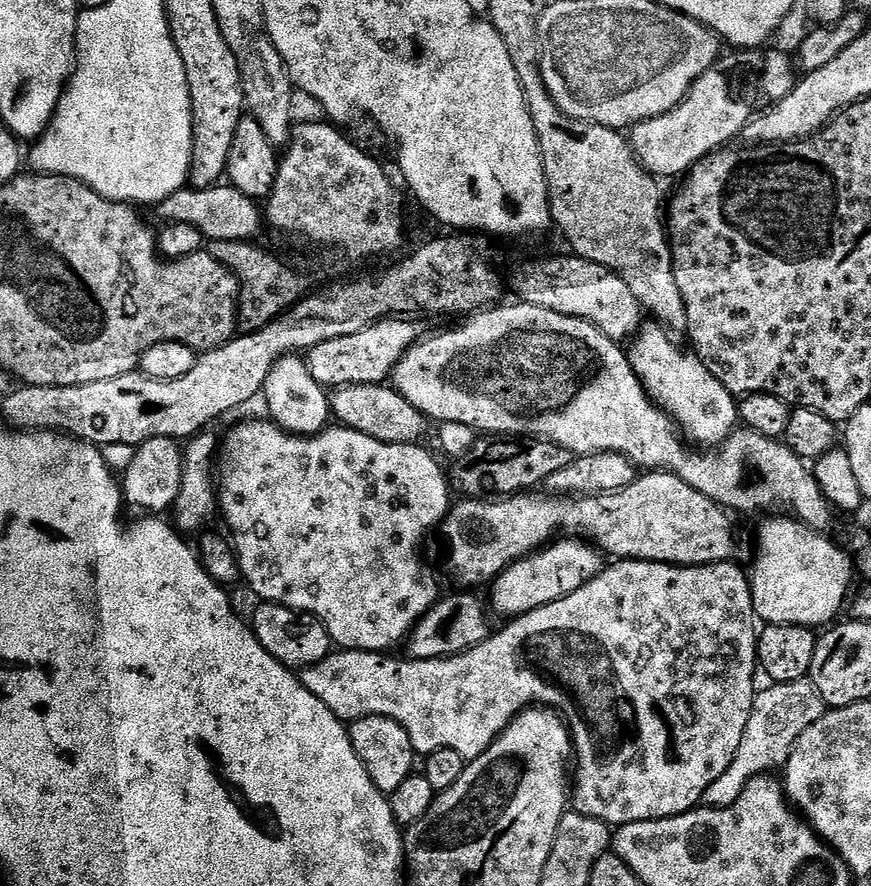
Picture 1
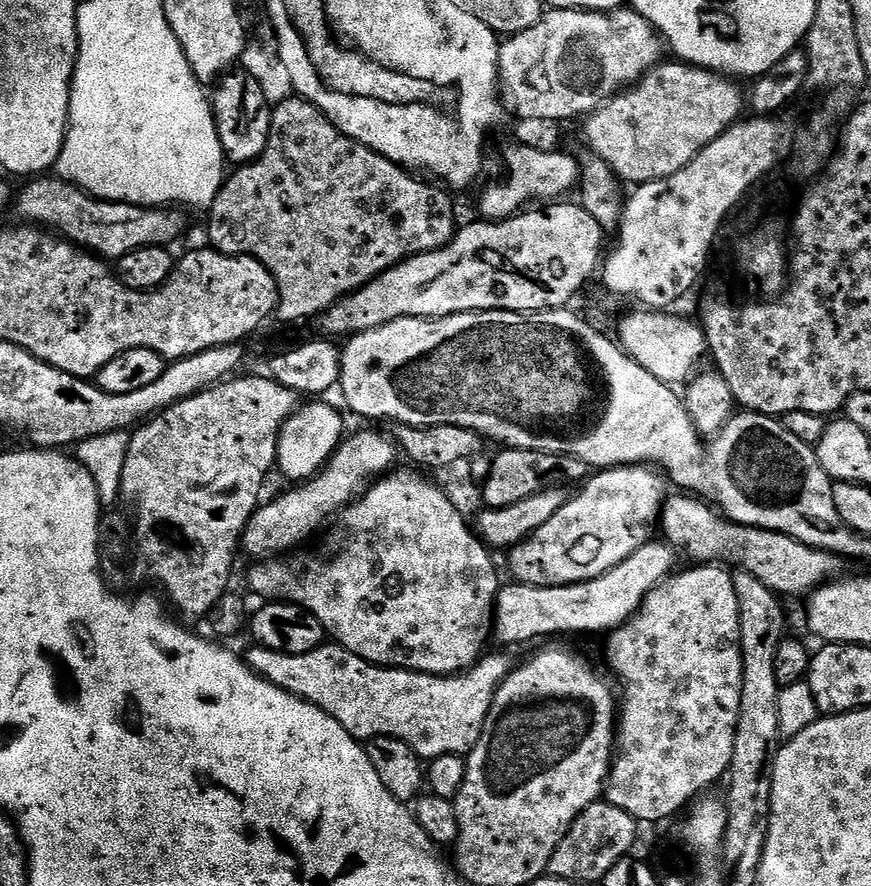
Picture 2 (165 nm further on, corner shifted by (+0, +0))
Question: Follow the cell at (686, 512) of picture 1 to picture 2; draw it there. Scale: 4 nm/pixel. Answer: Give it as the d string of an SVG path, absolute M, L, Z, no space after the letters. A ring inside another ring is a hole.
M672 494L665 499L664 506L660 509L658 524L661 529L664 527L663 539L677 550L685 548L692 562L699 562L704 566L713 562L723 562L728 566L740 564L736 566L754 574L754 578L758 578L784 598L800 595L803 597L820 585L845 575L845 561L835 552L823 552L821 548L811 548L786 534L761 528L745 528L744 525L734 524L718 514L715 507L709 506L695 495L676 495L680 496Z

